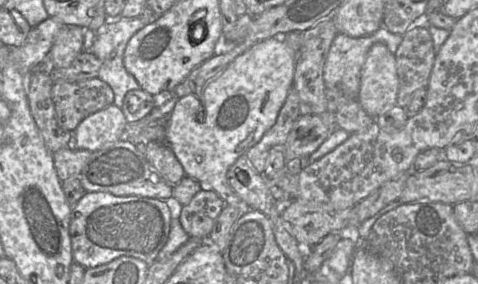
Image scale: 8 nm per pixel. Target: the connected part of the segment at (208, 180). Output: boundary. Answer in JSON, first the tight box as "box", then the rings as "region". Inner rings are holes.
{"box":[164,37,296,214],"region":[[[282,37],[255,43],[200,92],[178,99],[170,114],[164,142],[182,165],[185,176],[198,181],[202,190],[213,189],[225,204],[239,207],[241,214],[251,209],[229,185],[227,171],[275,124],[293,87],[295,63],[296,53]],[[200,112],[204,115],[202,122],[196,118]]]}

